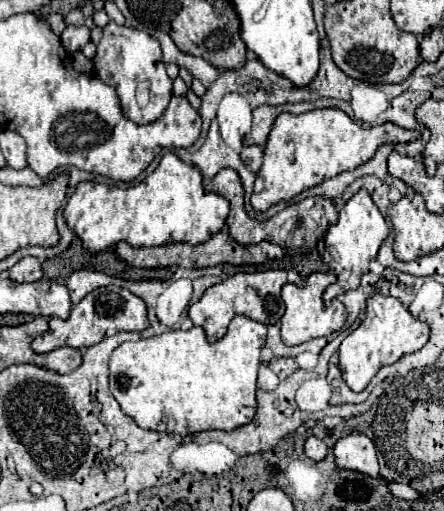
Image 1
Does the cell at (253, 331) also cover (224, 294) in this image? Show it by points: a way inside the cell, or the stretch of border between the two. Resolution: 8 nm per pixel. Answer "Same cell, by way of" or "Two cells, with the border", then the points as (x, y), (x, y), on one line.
Two cells, with the border (223, 337), (228, 331), (230, 322), (239, 315), (247, 316), (252, 320), (256, 320), (256, 322), (260, 322), (260, 324), (265, 324), (267, 327)

